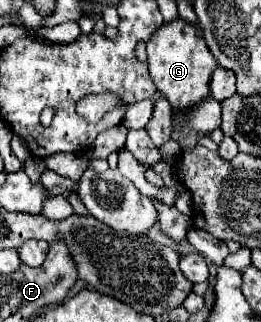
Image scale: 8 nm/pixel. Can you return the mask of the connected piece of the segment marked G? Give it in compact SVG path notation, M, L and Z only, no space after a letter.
M175 19L171 23L161 25L149 37L147 65L157 91L171 103L173 111L181 111L191 109L193 105L199 105L203 97L209 97L209 81L213 69L217 67L217 61L209 53L205 41L195 35L195 27L185 23L183 19Z

